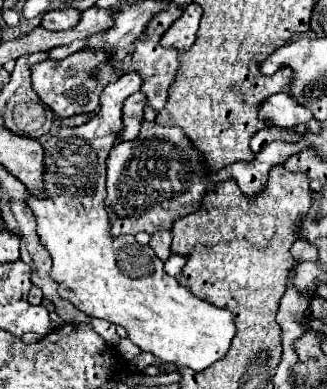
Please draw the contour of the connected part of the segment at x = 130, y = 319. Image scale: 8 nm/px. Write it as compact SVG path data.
M136 72L122 74L116 82L108 84L100 96L100 112L86 124L78 128L60 128L50 140L44 142L46 148L46 172L44 190L48 198L28 196L28 206L38 220L40 242L52 256L52 278L58 282L58 294L72 302L78 310L104 318L112 324L126 328L128 338L144 352L154 354L162 362L174 362L178 366L188 366L194 372L202 372L214 362L222 360L230 350L234 338L232 314L218 308L206 300L196 298L188 288L180 286L176 278L164 272L164 262L156 258L150 246L140 246L134 236L112 236L112 222L106 210L106 158L116 142L116 132L122 130L122 104L124 100L138 92L142 78Z

